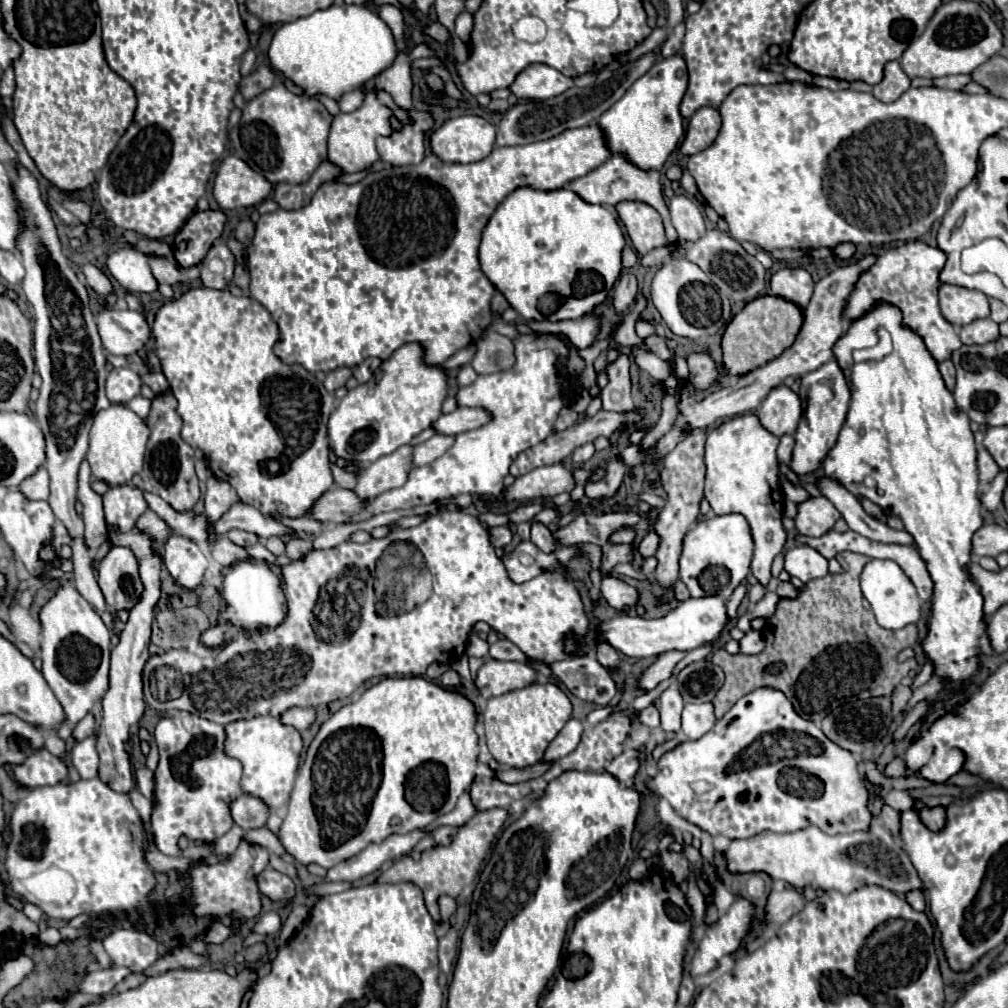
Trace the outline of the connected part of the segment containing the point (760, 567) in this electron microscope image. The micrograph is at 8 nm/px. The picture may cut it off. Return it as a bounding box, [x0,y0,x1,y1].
[705,414,787,586]

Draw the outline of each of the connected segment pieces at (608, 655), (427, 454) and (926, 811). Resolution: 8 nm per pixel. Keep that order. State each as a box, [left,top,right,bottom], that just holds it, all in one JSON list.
[[595,642,619,670],[413,434,455,466],[915,802,945,830]]

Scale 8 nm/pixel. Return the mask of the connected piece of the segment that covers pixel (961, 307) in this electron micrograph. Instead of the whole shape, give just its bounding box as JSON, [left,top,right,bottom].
[939,284,989,326]

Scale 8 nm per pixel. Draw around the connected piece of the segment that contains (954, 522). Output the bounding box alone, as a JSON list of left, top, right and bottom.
[823,306,993,682]

